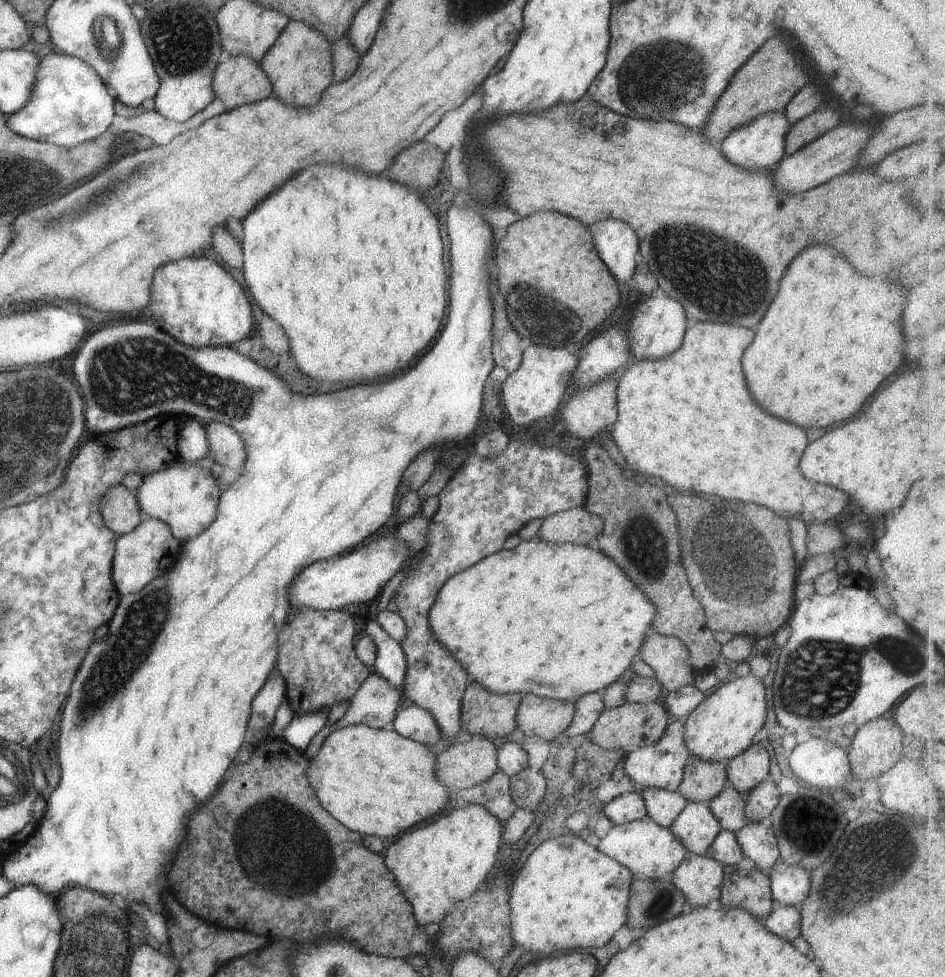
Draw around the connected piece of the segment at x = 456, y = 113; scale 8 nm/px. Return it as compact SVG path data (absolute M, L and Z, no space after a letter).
M481 90L473 92L459 108L447 112L439 120L439 124L425 134L423 140L426 143L429 142L429 144L436 146L444 153L447 153L449 148L453 148L453 146L459 148L459 144L463 140L463 134L465 134L465 124L467 124L469 116L473 116L475 108L479 108L481 98L483 98L483 92Z

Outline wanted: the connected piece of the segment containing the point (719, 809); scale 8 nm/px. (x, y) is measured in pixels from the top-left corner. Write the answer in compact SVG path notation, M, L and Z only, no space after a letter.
M728 782L721 792L707 803L711 814L721 829L734 833L747 823L744 815L744 799Z

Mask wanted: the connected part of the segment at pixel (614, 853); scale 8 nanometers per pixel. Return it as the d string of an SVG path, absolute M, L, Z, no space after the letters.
M649 818L612 825L609 832L599 839L596 849L627 868L633 876L641 874L645 879L670 878L687 852L669 829L660 827Z

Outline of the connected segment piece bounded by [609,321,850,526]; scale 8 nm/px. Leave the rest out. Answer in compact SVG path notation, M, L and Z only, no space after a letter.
M692 322L684 330L679 348L671 354L636 360L617 379L617 414L609 429L612 441L637 477L661 478L669 488L681 493L715 494L719 498L753 502L785 519L800 518L807 526L830 522L850 498L839 489L804 479L798 462L807 446L805 429L767 416L749 398L739 358L751 338L751 330L737 325Z

